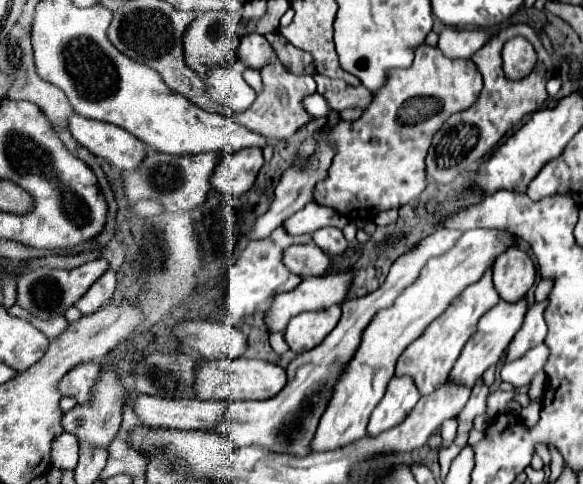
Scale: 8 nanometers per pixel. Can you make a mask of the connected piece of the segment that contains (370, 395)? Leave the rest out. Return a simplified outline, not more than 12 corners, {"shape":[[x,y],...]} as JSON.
{"shape":[[472,229],[364,329],[312,451],[366,435],[402,351],[494,259]]}

